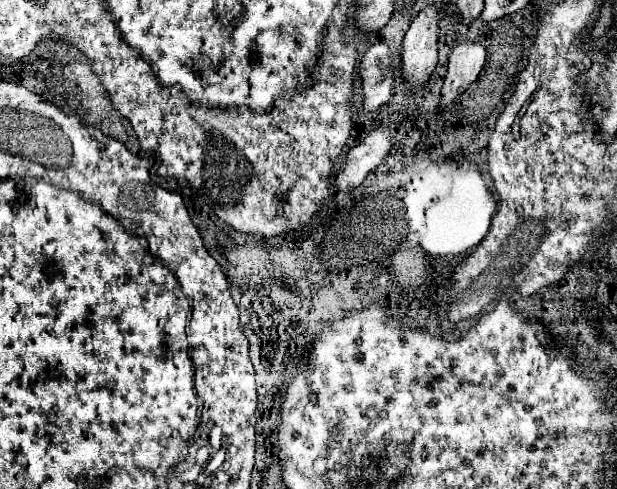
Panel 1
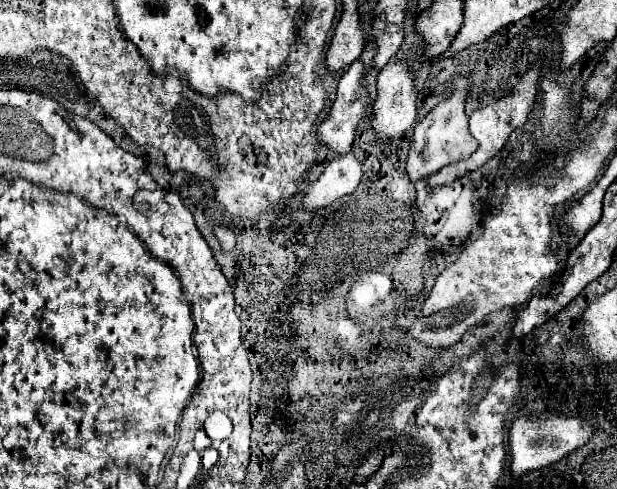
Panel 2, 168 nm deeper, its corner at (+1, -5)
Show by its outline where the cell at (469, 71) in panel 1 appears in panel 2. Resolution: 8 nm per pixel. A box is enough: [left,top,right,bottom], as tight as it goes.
[407,78,477,182]

